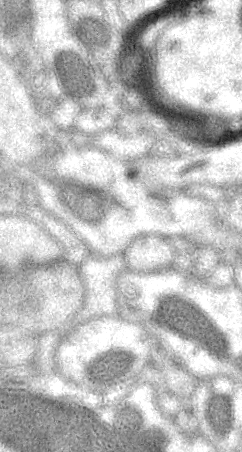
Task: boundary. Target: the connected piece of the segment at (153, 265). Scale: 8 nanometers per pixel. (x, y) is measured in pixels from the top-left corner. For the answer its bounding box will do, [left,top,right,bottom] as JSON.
[123,235,174,273]

